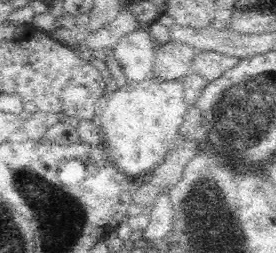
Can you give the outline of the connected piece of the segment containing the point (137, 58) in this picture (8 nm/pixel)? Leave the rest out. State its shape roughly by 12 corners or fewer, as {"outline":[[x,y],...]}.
{"outline":[[148,28],[112,48],[125,85],[155,79],[158,43]]}

